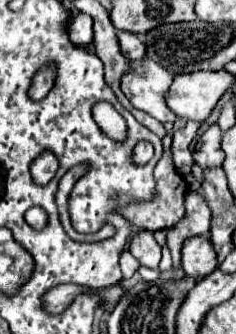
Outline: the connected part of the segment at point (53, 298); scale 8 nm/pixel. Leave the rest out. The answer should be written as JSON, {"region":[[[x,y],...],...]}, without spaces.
{"region":[[[57,285],[55,289],[49,289],[43,295],[43,309],[47,309],[51,315],[59,315],[72,303],[77,295],[85,295],[85,287],[81,285]]]}

